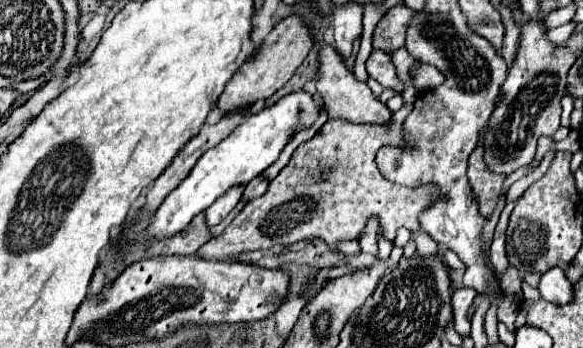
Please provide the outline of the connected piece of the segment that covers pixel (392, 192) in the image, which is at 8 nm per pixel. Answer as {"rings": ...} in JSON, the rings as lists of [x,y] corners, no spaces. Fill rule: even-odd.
{"rings":[[[414,91],[404,93],[404,107],[396,111],[388,125],[354,125],[342,123],[342,119],[330,119],[326,125],[306,143],[302,143],[290,163],[274,177],[268,185],[268,191],[246,203],[246,207],[238,213],[238,217],[224,229],[222,235],[212,237],[208,243],[200,247],[200,255],[204,259],[228,259],[230,255],[252,251],[252,249],[270,249],[274,245],[292,245],[302,239],[324,239],[332,249],[336,249],[338,241],[358,239],[366,219],[370,215],[380,217],[380,225],[384,227],[386,239],[396,237],[398,227],[406,227],[410,231],[418,231],[418,215],[422,207],[434,203],[434,187],[402,187],[382,179],[376,167],[376,151],[390,143],[402,143],[402,123],[406,115],[412,111]],[[330,163],[338,163],[338,167],[330,173],[326,183],[318,183],[318,171],[322,167],[330,167]]]}

